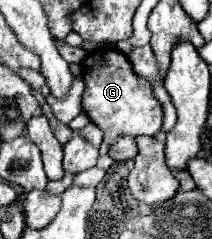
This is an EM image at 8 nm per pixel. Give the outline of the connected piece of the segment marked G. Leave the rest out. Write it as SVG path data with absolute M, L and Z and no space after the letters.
M118 49L88 53L82 61L82 79L86 85L82 95L84 113L104 131L104 141L110 145L108 155L114 161L134 159L138 153L134 139L138 135L156 135L162 127L162 107L154 97L152 83L140 79L140 75L132 71L128 57Z

